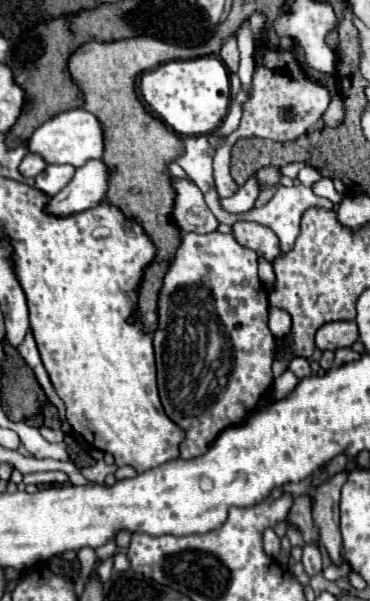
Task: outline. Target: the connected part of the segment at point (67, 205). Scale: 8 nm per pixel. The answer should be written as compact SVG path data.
M90 160L86 166L78 168L74 178L52 196L44 212L56 218L66 218L84 210L98 206L104 200L108 188L108 172L102 160Z

